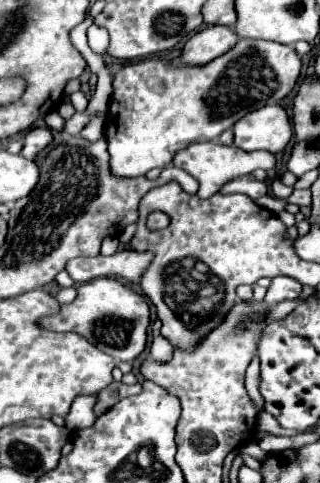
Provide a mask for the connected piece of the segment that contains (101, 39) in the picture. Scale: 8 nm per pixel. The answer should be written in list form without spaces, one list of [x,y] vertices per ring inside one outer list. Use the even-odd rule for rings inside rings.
[[[93,23],[93,25],[87,29],[87,35],[89,35],[89,47],[91,47],[95,53],[105,55],[105,49],[107,49],[107,45],[109,45],[109,35],[107,35],[105,27],[101,29],[99,25]]]

